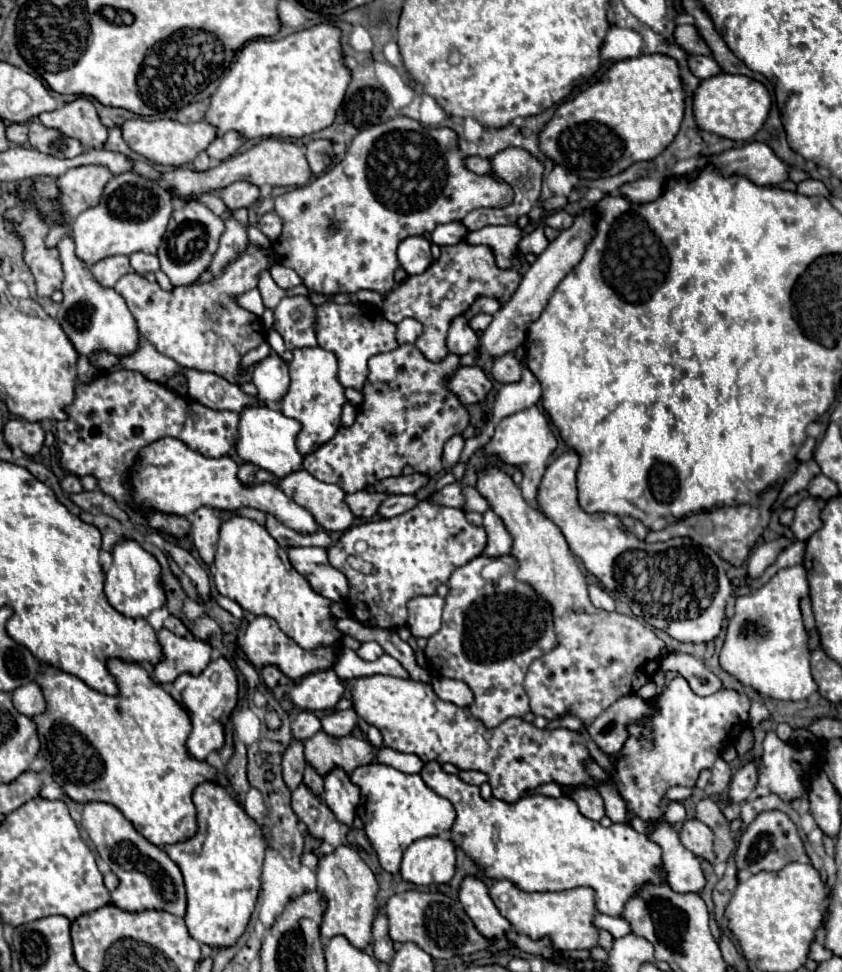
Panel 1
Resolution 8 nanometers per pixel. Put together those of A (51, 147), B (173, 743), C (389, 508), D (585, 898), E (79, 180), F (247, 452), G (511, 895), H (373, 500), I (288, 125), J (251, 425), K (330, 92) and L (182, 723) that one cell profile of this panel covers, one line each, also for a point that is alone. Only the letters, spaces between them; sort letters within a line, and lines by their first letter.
A
B L
C
D G
E
F J
H
I K

